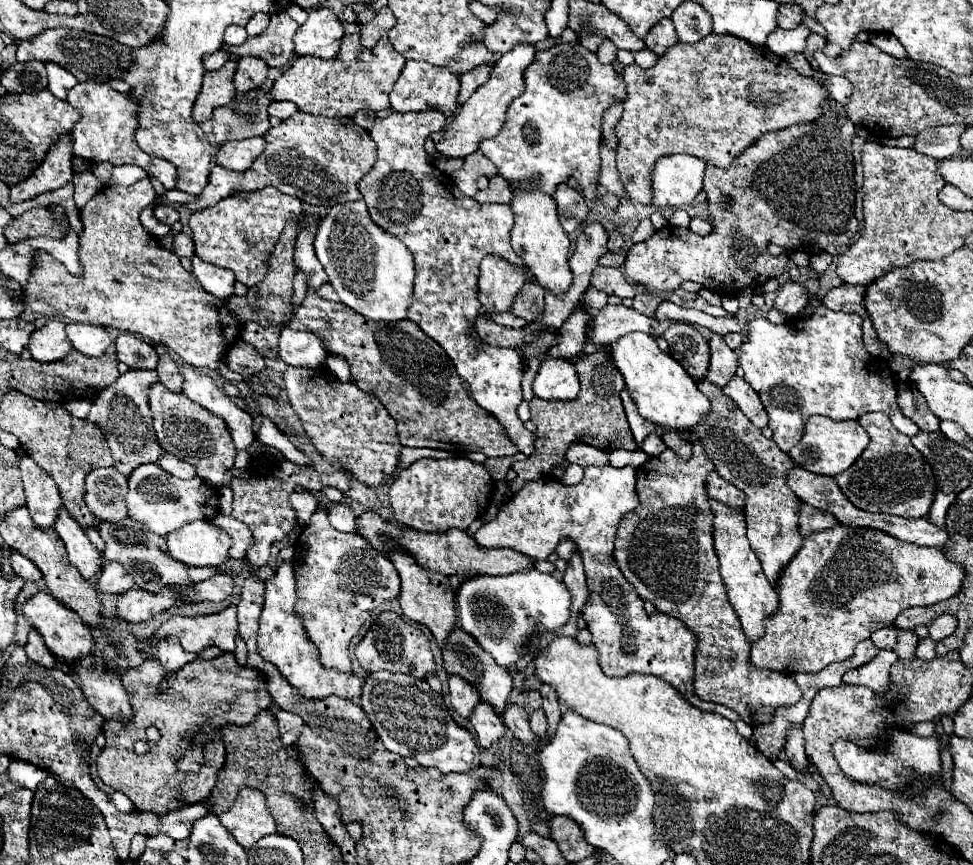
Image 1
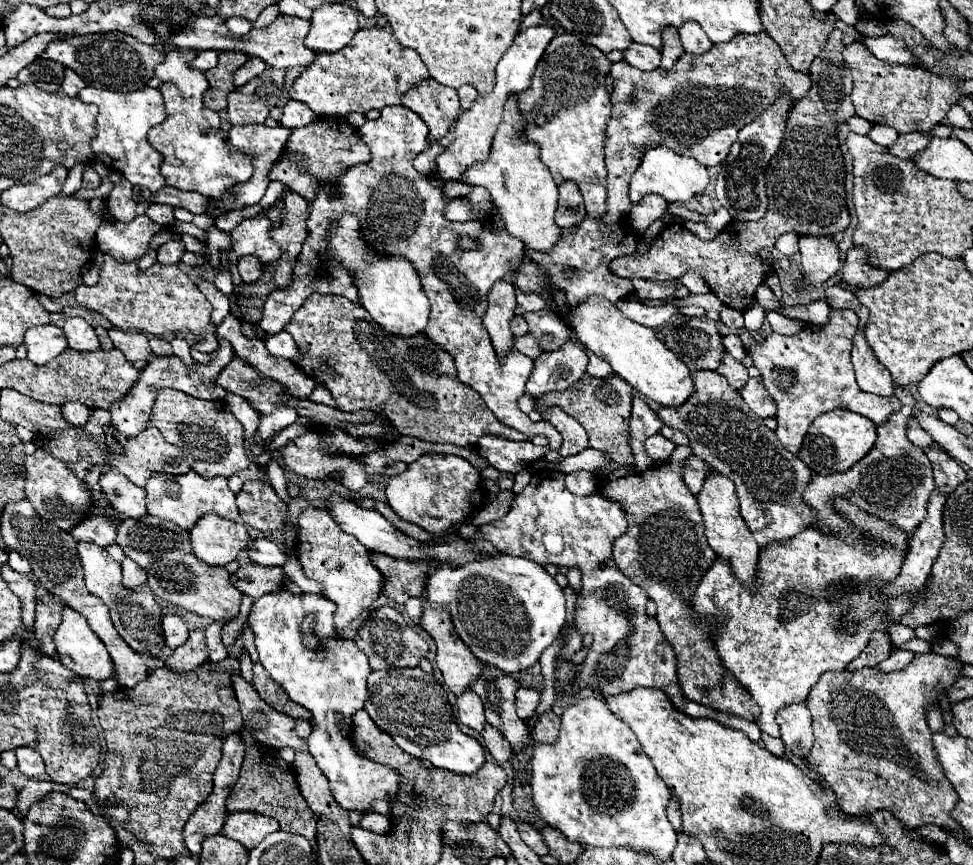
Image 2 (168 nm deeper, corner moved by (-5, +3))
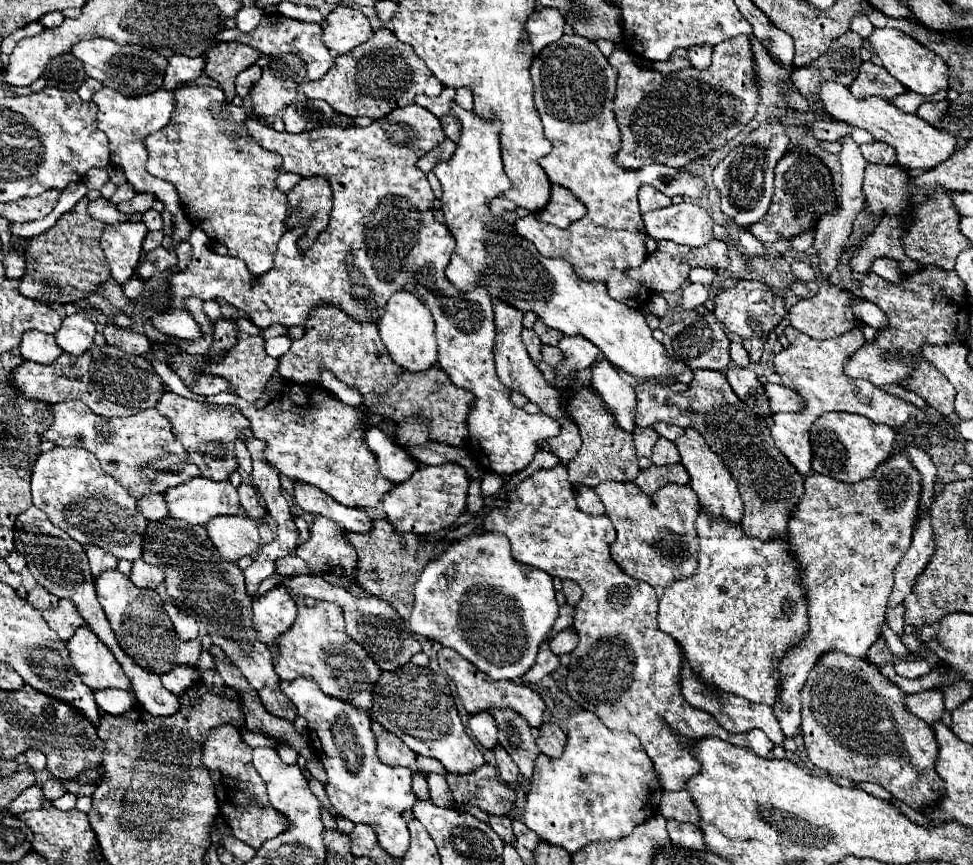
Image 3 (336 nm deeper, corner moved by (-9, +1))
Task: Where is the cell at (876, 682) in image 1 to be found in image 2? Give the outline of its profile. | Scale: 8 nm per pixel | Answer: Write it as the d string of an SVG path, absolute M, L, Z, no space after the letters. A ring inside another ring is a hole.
M894 649L892 655L878 665L878 669L880 669L880 671L898 671L898 669L904 669L912 659L914 659L914 655L912 655L910 651Z

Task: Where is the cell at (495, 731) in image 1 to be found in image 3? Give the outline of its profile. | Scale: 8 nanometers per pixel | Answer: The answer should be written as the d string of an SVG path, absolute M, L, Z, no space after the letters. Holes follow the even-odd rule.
M496 745L494 755L496 755L498 775L500 775L506 783L514 783L514 781L518 779L518 767L516 767L516 763L512 763L510 755L504 751L504 747L502 747L502 745Z

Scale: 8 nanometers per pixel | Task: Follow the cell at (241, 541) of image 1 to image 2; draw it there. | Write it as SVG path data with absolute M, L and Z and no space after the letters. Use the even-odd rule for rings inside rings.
M256 539L252 549L248 549L248 555L254 563L264 567L276 567L276 565L280 567L286 563L286 553L268 539Z

